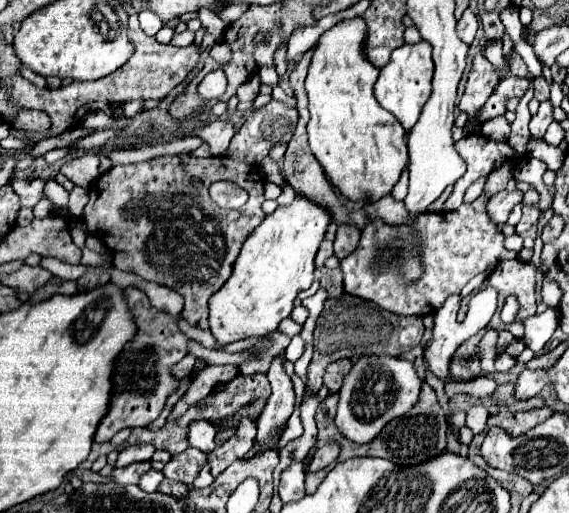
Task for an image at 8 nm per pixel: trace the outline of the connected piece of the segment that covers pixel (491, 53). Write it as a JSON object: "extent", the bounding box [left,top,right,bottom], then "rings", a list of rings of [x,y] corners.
{"extent":[483,39,505,73],"rings":[[[489,39],[485,49],[483,49],[485,57],[499,69],[503,69],[505,73],[505,61],[503,61],[503,51],[501,51],[501,39]]]}

